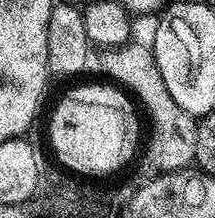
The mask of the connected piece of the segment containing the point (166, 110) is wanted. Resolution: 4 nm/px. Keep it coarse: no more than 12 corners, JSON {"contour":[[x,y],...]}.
{"contour":[[129,42],[102,53],[102,72],[153,110],[140,172],[186,169],[196,117],[172,99],[152,49]]}

